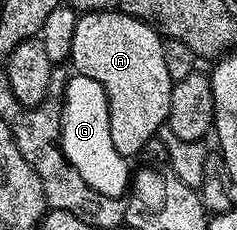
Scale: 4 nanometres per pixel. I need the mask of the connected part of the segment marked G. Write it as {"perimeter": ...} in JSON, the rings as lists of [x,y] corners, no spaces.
{"perimeter":[[[75,73],[72,76],[64,90],[64,102],[62,106],[60,105],[61,136],[58,144],[62,148],[62,154],[81,179],[94,191],[98,191],[101,195],[106,195],[109,198],[123,197],[129,189],[132,172],[128,170],[129,161],[122,154],[116,152],[116,148],[112,144],[107,94],[104,92],[103,85],[92,77],[80,73]]]}

